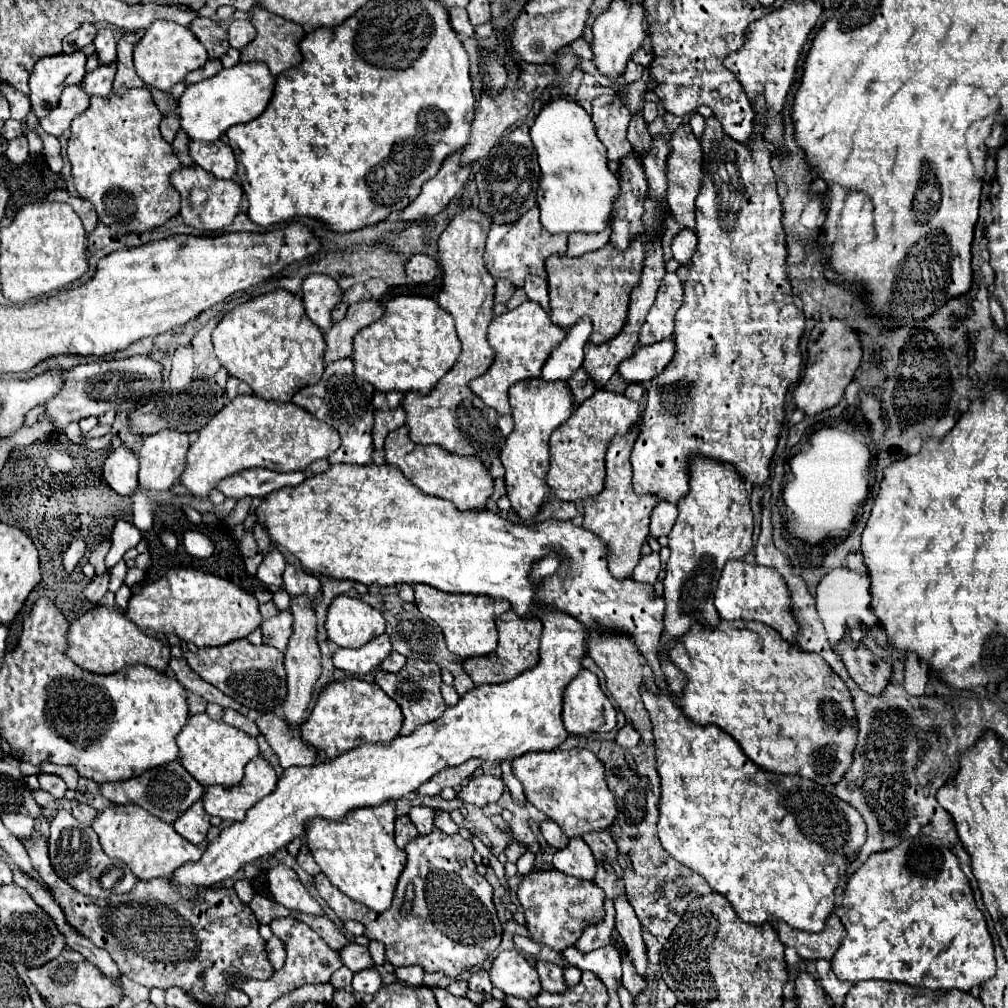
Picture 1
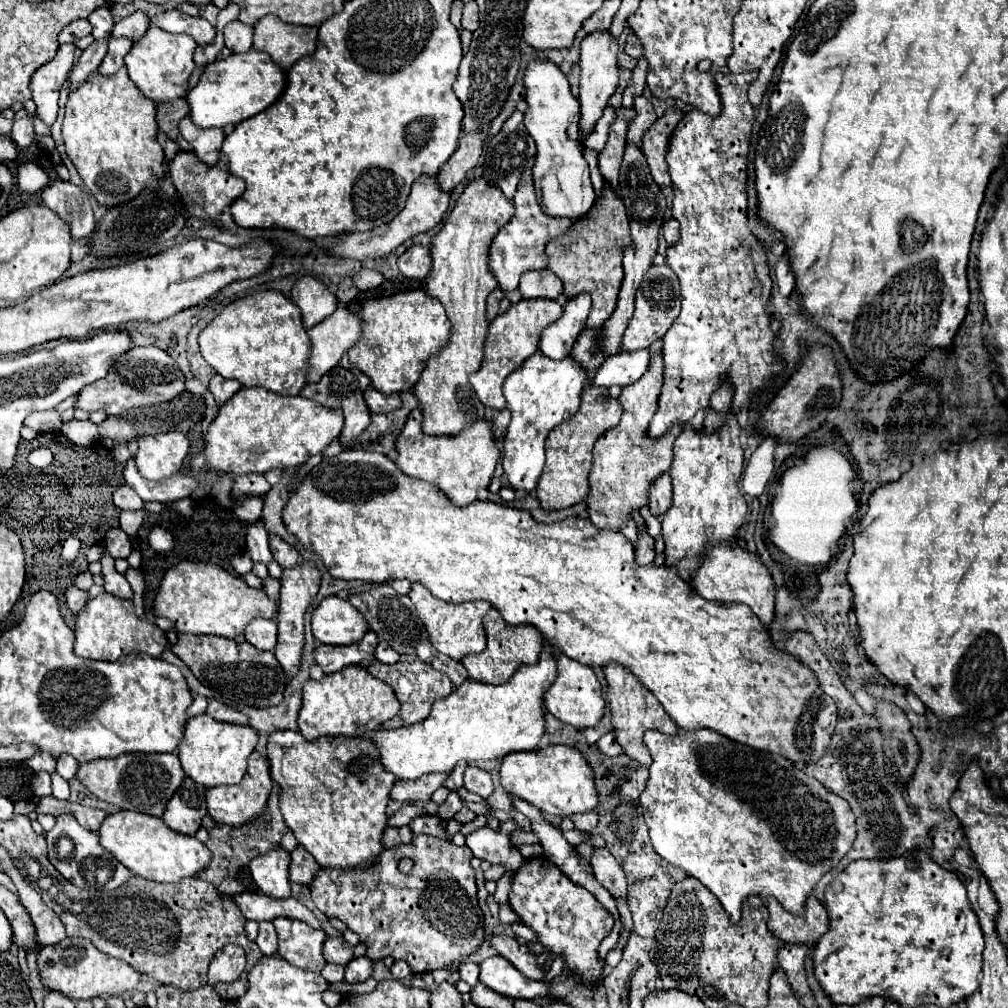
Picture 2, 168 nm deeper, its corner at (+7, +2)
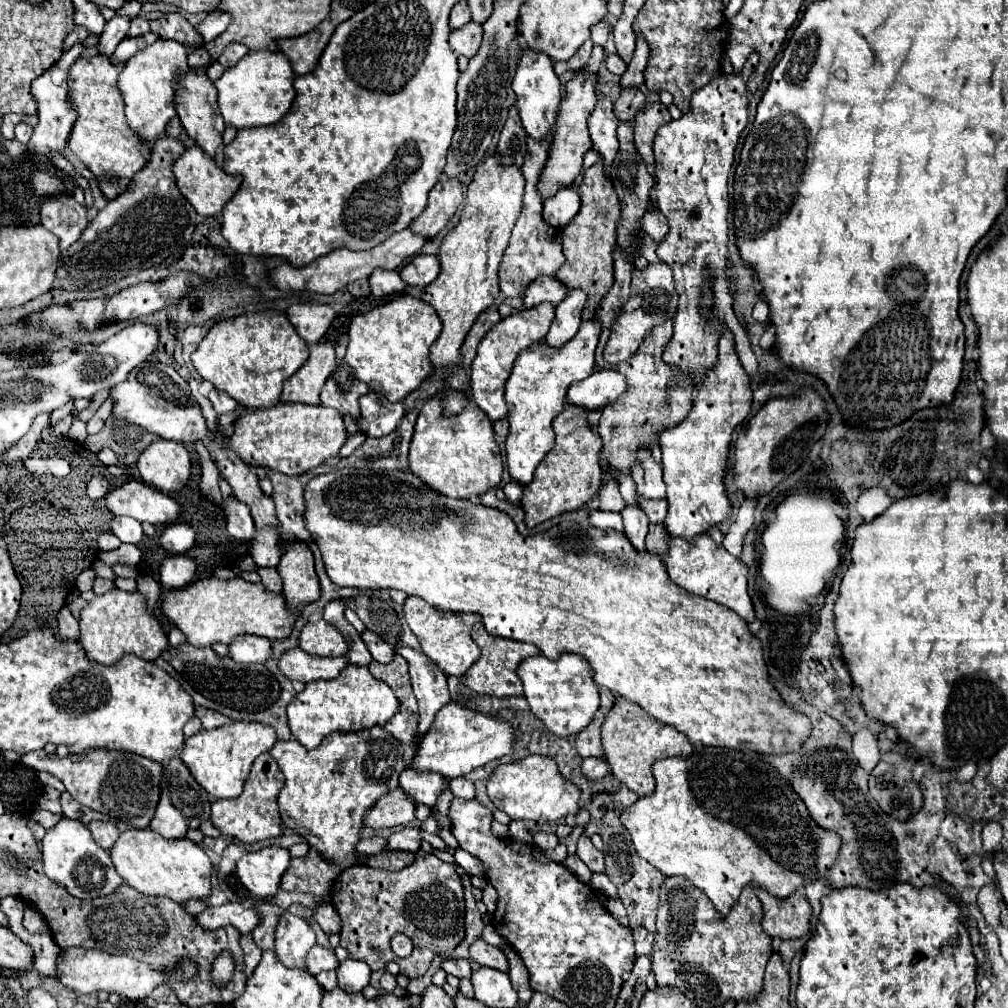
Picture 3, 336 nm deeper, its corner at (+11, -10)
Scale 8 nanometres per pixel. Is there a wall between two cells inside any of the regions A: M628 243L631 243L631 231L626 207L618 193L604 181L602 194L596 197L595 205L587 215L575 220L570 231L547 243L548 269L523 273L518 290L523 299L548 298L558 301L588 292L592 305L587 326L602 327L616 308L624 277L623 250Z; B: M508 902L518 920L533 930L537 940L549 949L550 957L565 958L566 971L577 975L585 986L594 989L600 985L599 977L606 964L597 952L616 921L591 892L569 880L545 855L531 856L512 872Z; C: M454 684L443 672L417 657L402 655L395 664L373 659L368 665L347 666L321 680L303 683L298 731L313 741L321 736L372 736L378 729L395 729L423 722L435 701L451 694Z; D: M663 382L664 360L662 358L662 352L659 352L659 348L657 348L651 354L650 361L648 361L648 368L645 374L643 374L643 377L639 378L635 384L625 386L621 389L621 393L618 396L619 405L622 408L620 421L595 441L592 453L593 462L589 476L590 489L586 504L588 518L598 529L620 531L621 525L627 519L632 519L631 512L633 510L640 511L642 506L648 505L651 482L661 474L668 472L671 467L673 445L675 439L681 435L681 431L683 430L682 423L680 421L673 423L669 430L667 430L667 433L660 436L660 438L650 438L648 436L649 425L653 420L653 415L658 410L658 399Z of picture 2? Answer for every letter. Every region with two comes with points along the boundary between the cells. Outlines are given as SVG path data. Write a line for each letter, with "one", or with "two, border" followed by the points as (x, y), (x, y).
A: two, border (547, 269), (550, 269), (562, 282), (564, 297)
B: one
C: two, border (366, 665), (371, 674), (392, 688), (400, 704), (396, 713), (381, 725), (382, 728)
D: one

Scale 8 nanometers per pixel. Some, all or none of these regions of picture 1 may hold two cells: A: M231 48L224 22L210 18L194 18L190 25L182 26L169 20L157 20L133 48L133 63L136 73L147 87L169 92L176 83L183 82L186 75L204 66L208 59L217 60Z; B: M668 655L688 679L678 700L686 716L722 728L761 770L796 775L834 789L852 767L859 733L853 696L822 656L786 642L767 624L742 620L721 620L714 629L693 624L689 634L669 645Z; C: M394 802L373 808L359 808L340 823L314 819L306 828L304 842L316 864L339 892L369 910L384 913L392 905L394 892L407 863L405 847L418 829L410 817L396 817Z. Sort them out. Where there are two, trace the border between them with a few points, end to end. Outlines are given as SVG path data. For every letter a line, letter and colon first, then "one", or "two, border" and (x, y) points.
A: two, border (187, 26), (205, 49), (208, 58)
B: one
C: two, border (397, 817), (394, 821), (394, 840), (398, 846), (404, 849)

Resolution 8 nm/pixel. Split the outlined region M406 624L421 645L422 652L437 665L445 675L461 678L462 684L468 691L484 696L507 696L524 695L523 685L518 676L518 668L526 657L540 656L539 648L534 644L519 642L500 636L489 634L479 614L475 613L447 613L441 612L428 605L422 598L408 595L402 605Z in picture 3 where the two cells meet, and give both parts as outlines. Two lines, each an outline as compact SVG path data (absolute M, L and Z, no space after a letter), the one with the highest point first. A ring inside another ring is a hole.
M408 595L402 605L406 624L421 645L422 652L437 665L445 675L462 676L479 659L481 650L471 636L471 627L476 622L483 622L475 613L441 612L428 605L422 598Z
M476 622L471 627L471 636L479 646L481 653L479 659L461 678L466 689L479 695L499 698L524 695L523 685L518 676L518 668L526 657L540 656L539 648L534 644L493 636L487 632L483 622Z

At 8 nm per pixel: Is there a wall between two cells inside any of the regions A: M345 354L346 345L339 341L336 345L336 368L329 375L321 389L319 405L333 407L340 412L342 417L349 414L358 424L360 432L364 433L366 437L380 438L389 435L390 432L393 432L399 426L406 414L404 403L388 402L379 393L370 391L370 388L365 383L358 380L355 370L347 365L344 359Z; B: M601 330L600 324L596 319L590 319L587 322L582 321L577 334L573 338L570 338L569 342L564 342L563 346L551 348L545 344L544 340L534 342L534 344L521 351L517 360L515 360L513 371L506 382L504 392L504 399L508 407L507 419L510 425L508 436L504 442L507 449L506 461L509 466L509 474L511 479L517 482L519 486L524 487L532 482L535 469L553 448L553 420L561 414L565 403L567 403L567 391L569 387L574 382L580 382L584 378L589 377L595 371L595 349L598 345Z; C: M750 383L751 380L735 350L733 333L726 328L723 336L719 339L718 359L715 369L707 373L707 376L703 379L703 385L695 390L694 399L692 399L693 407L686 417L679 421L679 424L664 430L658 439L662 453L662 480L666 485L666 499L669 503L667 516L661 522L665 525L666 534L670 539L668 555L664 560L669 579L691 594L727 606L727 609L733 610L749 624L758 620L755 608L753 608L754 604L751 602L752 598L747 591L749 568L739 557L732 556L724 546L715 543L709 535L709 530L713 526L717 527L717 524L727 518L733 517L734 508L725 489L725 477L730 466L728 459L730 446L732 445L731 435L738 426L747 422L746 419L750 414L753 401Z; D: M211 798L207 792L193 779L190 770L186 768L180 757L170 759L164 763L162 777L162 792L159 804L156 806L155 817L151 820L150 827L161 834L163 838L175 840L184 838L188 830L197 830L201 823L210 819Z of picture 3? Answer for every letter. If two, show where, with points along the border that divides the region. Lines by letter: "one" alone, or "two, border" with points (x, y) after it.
A: two, border (370, 391), (358, 400), (358, 421)
B: one
C: two, border (708, 533), (700, 533), (688, 540), (680, 537), (672, 537), (670, 539)
D: one

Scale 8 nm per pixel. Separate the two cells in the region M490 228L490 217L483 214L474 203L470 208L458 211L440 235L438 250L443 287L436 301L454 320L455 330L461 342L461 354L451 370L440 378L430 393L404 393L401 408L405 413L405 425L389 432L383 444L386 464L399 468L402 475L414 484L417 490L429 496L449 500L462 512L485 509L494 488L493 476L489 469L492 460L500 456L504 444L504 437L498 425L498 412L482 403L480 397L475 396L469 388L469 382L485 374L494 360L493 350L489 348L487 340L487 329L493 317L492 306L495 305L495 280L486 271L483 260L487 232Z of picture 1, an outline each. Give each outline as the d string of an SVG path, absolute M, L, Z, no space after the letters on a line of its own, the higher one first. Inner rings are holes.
M474 203L470 208L458 211L440 235L438 250L443 287L436 301L454 320L461 342L461 354L430 393L404 393L401 403L405 413L405 428L411 442L436 445L449 455L461 458L475 457L484 463L486 469L490 469L492 460L500 456L504 437L498 425L498 412L486 406L480 397L470 391L469 382L485 374L494 360L493 350L489 348L487 340L487 329L493 317L492 306L495 305L495 280L486 271L483 260L490 228L490 217L483 214Z
M405 425L386 435L383 449L386 454L384 456L385 463L399 468L402 475L411 484L414 484L417 490L429 496L449 500L449 502L455 504L459 511L483 510L486 502L493 494L493 476L480 459L470 456L461 458L456 455L449 455L446 450L436 447L436 445L411 442Z

